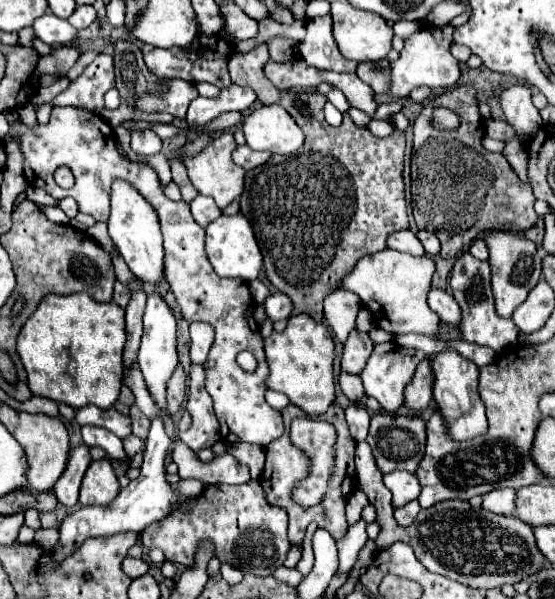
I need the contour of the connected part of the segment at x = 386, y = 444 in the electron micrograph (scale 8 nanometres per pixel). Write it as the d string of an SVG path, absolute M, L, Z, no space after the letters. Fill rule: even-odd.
M375 413L371 415L371 429L367 435L367 443L373 449L379 471L391 473L391 471L401 469L401 471L415 473L423 459L423 451L427 443L425 421L421 417L411 417L411 415L395 417L393 413Z

